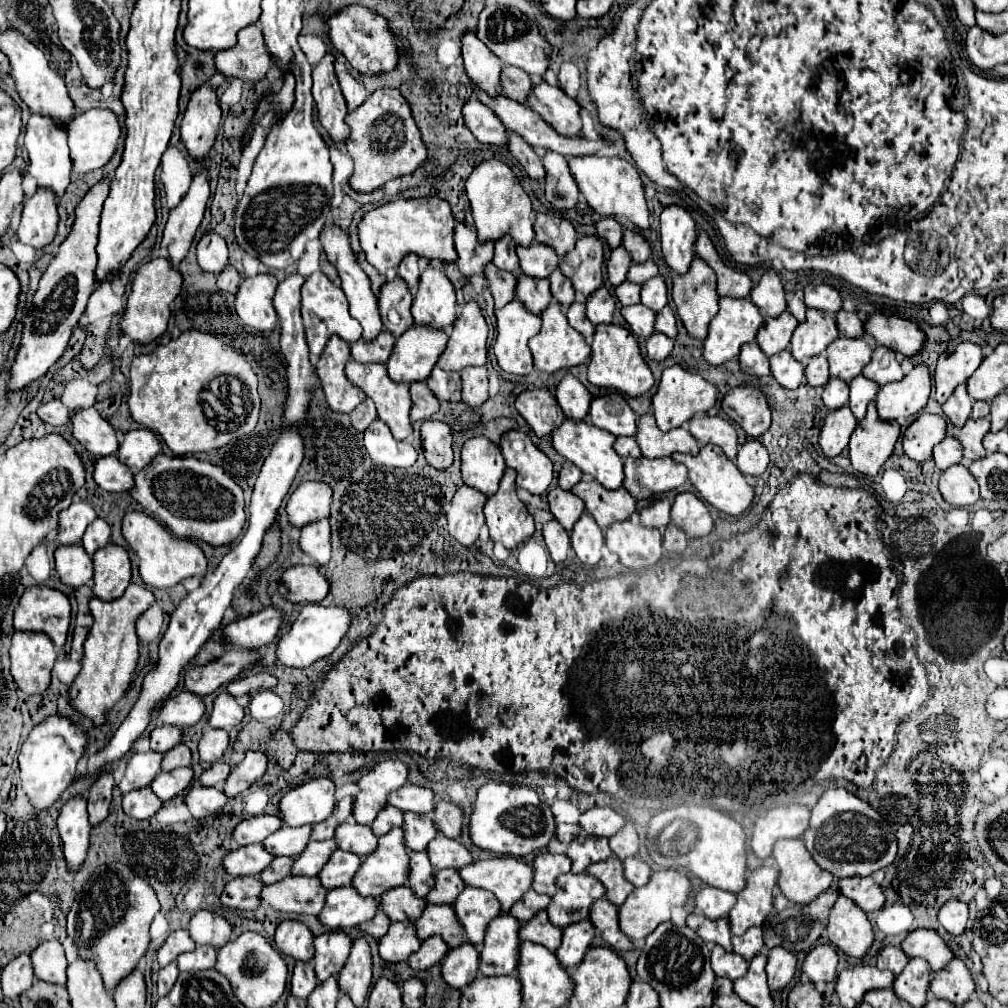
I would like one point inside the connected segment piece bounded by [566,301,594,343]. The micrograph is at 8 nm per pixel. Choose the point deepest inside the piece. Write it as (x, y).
(575, 314)

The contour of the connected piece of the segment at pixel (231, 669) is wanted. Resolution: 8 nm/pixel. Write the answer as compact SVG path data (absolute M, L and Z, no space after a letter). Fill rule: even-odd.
M230 649L206 665L192 665L184 675L184 689L200 697L210 695L218 687L234 681L242 673L246 663L252 663L252 661L256 663L258 659L260 659L260 653L256 651Z

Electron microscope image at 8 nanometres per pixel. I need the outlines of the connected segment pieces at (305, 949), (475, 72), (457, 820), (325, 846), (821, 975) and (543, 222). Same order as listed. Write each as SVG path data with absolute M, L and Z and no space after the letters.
M282 921L276 929L274 943L280 953L294 957L296 961L310 961L314 957L312 933L300 921Z
M474 33L464 35L462 43L462 57L468 77L488 97L498 97L502 93L500 73L504 69L504 63L496 55L492 55L492 51L488 51L488 47L484 47L484 43L480 43Z
M438 801L432 811L432 821L440 833L450 839L460 837L462 829L462 809L450 801Z
M332 839L330 841L310 841L306 849L294 859L290 873L314 877L324 867L324 863L328 861L334 849L336 849L336 843L332 843Z
M818 945L814 947L802 961L802 973L816 983L824 985L836 979L836 965L838 965L838 953L830 945Z
M538 213L534 221L534 231L536 231L536 243L552 247L558 257L570 253L576 243L576 231L572 223L556 215Z

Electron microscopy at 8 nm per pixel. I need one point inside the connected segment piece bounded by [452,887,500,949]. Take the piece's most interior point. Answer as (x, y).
(474, 908)

